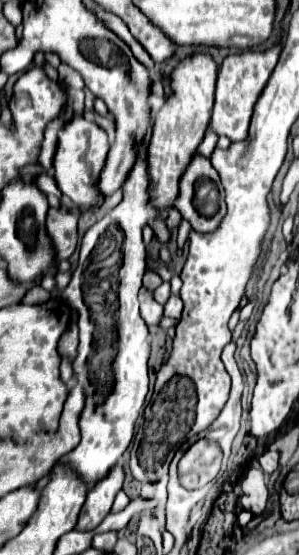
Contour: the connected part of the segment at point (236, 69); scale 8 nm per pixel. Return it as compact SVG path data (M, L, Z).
M275 44L269 50L245 50L245 54L229 54L219 68L217 90L215 90L215 106L209 128L217 134L225 134L231 142L241 142L247 138L249 120L253 114L253 106L261 96L281 52L281 44Z

